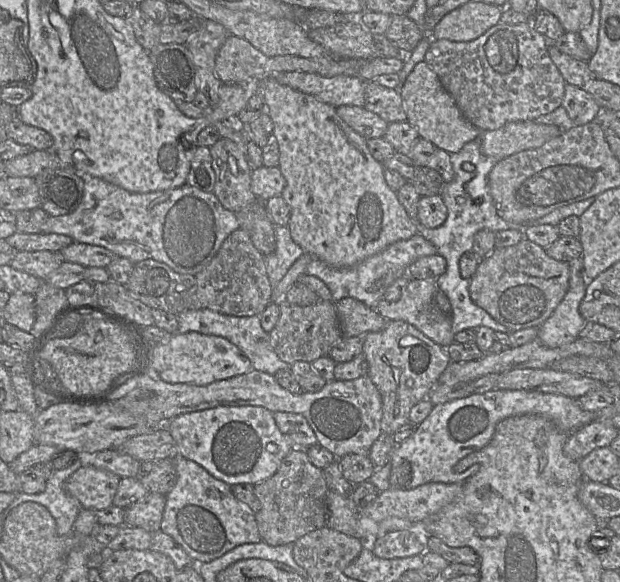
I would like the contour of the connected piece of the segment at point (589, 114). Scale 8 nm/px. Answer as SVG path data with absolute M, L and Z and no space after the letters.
M566 83L561 104L574 125L584 125L596 119L601 107L592 95L581 88Z

